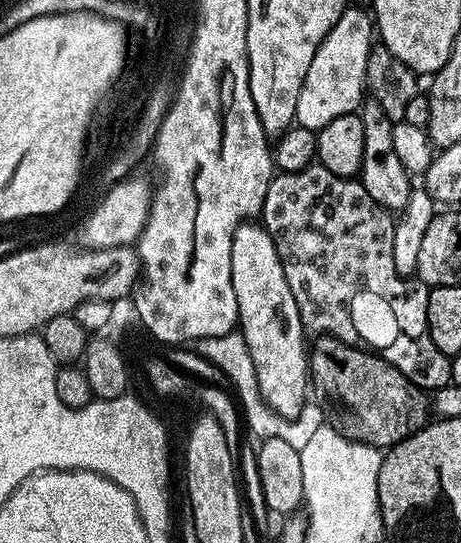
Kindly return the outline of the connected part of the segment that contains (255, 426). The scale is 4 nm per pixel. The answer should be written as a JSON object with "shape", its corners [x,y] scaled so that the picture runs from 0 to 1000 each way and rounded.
{"shape":[[[505,610],[479,621],[449,621],[430,630],[430,643],[434,643],[438,656],[453,657],[464,670],[486,672],[490,685],[503,687],[512,680],[512,716],[521,722],[523,735],[529,737],[529,753],[538,759],[540,772],[547,773],[547,790],[557,797],[557,807],[601,805],[603,808],[620,808],[620,816],[629,816],[629,823],[651,829],[655,823],[664,823],[664,814],[690,796],[690,786],[707,781],[703,755],[685,742],[679,742],[679,746],[677,742],[662,744],[659,755],[631,772],[607,768],[573,744],[573,738],[564,733],[564,724],[557,720],[555,685],[538,652],[527,613]]]}

